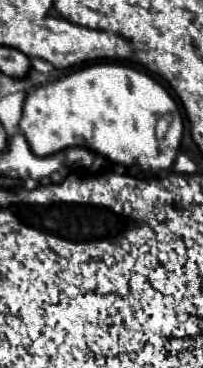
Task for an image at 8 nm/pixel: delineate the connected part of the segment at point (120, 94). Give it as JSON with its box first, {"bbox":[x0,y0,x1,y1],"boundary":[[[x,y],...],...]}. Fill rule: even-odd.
{"bbox":[20,64,182,172],"boundary":[[[92,64],[76,72],[70,72],[52,84],[34,88],[26,96],[20,130],[26,136],[32,152],[40,158],[78,146],[78,148],[88,148],[94,154],[100,154],[114,164],[122,164],[122,166],[136,164],[142,170],[152,170],[152,172],[170,170],[182,142],[182,120],[172,96],[148,74],[142,74],[124,64]],[[162,116],[170,116],[170,126],[166,136],[158,140],[154,128]]]}

